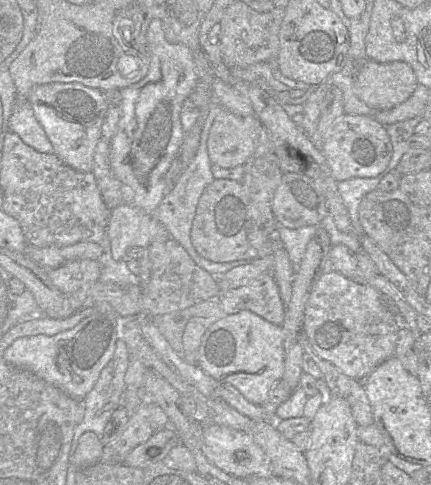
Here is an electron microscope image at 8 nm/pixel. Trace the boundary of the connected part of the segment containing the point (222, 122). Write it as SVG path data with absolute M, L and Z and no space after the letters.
M221 108L207 138L207 152L212 165L222 168L244 165L255 150L260 126L255 115L237 116Z

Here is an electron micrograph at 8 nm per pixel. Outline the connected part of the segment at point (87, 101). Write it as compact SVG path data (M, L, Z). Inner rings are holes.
M53 82L34 86L28 101L53 146L54 154L77 171L92 172L94 153L101 139L108 107L105 93L80 83Z

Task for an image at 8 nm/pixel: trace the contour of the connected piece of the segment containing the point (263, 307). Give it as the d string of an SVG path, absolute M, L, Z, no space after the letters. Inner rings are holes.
M271 272L238 288L220 287L217 300L226 315L247 309L276 325L285 319L286 305Z

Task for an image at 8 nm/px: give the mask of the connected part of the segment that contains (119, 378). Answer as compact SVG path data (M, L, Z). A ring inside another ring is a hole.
M118 338L112 359L102 369L92 389L82 399L85 406L85 414L82 422L77 424L74 429L70 455L74 453L80 437L85 432L93 432L99 438L102 437L106 423L110 419L112 413L120 407L122 395L125 390L124 377L130 361L131 357L126 343Z

